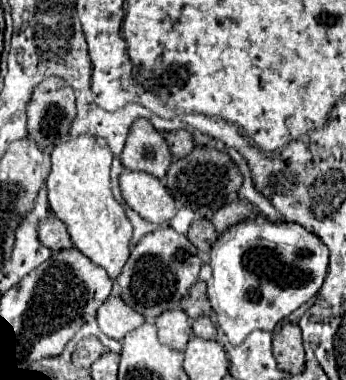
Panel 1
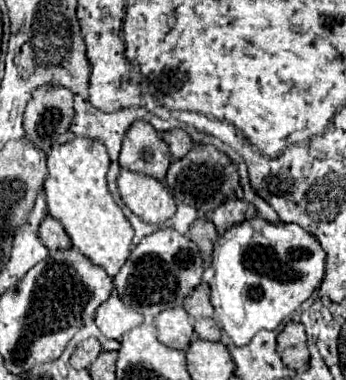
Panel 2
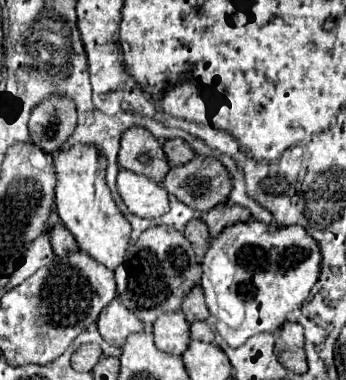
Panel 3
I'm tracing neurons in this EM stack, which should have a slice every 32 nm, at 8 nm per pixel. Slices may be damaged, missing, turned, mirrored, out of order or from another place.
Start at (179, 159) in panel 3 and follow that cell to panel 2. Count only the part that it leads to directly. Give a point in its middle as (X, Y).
(180, 142)

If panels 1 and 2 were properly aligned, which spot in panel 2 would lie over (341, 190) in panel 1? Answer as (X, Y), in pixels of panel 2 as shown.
(339, 193)

